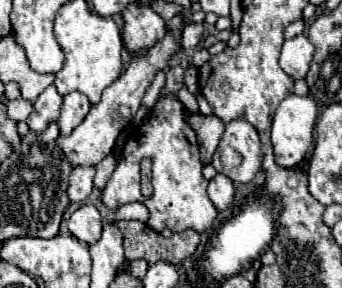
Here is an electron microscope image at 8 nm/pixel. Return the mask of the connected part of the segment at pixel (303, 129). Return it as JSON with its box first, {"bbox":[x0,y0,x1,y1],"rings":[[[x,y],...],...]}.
{"bbox":[272,97,316,167],"rings":[[[286,97],[272,123],[272,147],[280,167],[296,167],[312,145],[316,103],[310,97]]]}

